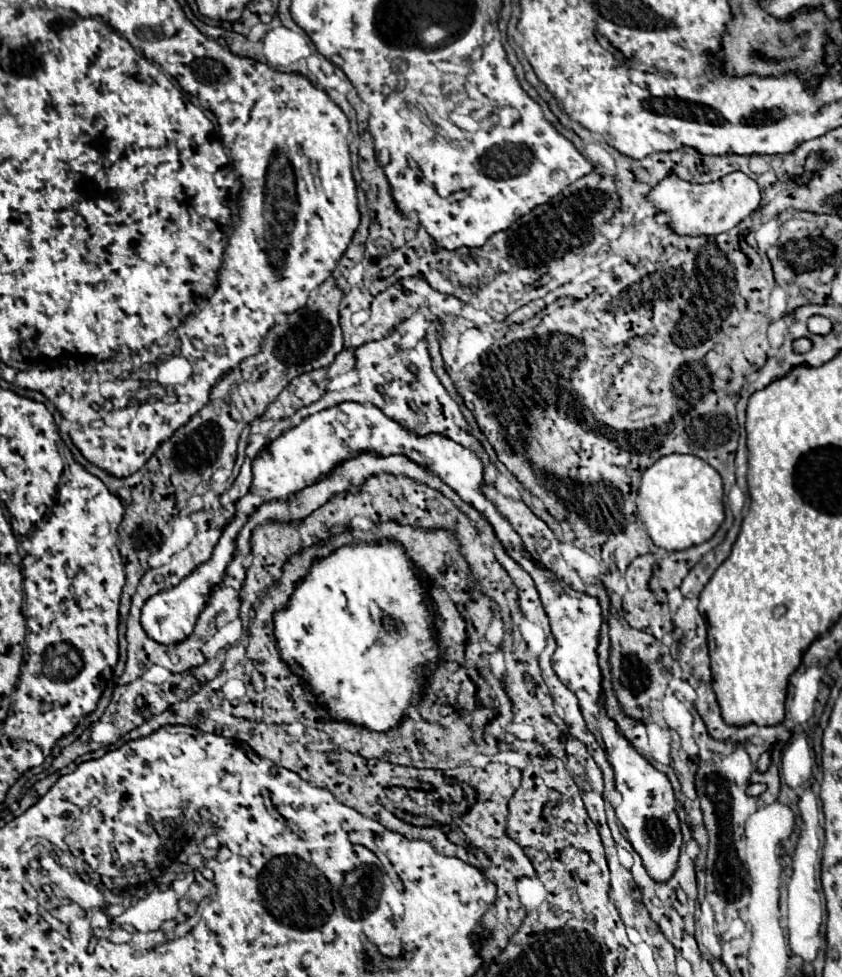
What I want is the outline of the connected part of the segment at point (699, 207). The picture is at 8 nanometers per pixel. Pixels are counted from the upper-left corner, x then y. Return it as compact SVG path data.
M731 172L717 182L709 184L691 184L675 174L663 178L647 194L647 200L659 208L659 212L669 216L669 228L679 236L715 236L721 232L731 230L743 218L747 218L761 202L761 198L747 198L759 196L757 184L747 178L743 172Z

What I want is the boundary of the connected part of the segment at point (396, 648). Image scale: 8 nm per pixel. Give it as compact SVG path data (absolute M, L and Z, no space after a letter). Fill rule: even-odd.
M387 542L387 546L343 546L329 558L317 560L309 570L309 576L297 584L287 608L275 612L275 638L279 642L281 658L291 666L301 668L301 674L307 676L303 680L313 686L319 696L319 704L325 704L327 710L331 710L331 718L347 718L349 722L359 722L359 726L367 726L369 730L389 730L403 720L403 710L411 706L415 694L421 694L423 680L429 676L443 652L439 646L435 646L437 634L431 630L431 618L427 618L427 610L419 606L419 586L415 586L415 578L411 578L411 562L403 558L403 546L397 542Z

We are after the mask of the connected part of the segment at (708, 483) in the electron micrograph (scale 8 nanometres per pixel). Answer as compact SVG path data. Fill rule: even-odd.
M663 456L643 472L637 494L637 510L655 546L665 550L687 550L703 544L719 530L725 518L721 476L697 456Z

